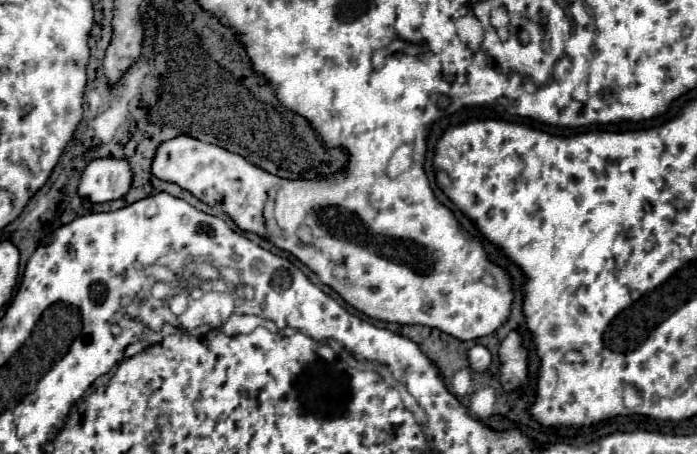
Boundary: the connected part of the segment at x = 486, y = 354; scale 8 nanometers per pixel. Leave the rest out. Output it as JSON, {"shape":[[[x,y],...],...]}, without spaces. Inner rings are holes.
{"shape":[[[477,344],[469,350],[469,360],[471,360],[471,368],[477,372],[485,372],[491,364],[490,351],[483,345]]]}

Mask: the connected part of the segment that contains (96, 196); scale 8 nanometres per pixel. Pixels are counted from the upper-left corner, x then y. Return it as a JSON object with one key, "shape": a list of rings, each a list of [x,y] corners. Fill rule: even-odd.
{"shape":[[[99,158],[87,164],[79,184],[79,196],[91,202],[109,202],[123,198],[133,182],[133,170],[127,160]]]}

